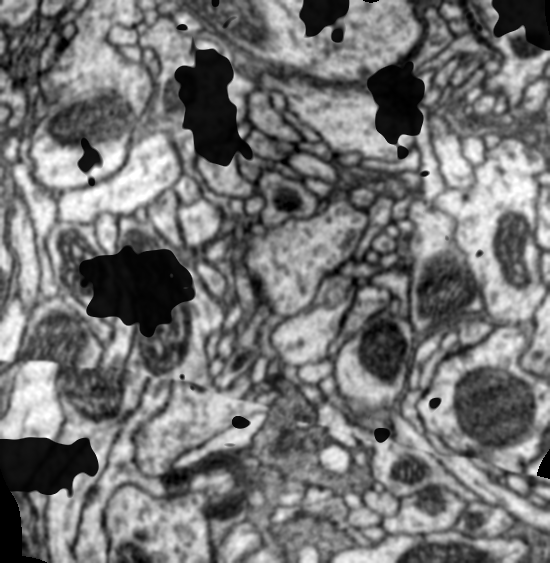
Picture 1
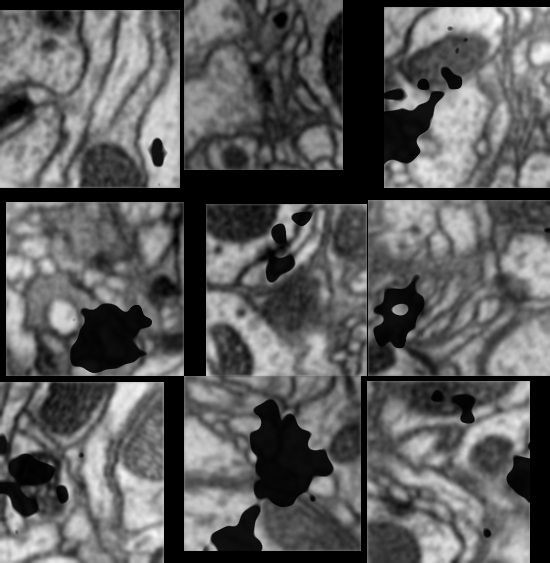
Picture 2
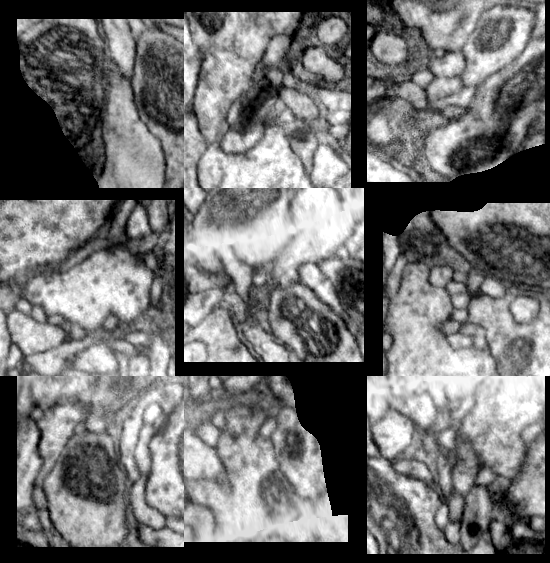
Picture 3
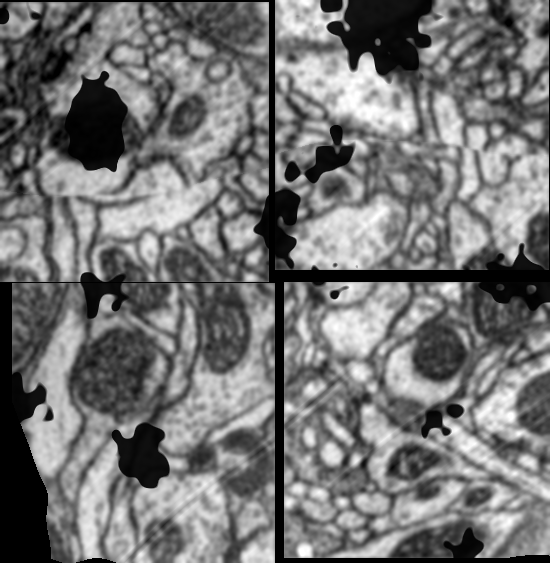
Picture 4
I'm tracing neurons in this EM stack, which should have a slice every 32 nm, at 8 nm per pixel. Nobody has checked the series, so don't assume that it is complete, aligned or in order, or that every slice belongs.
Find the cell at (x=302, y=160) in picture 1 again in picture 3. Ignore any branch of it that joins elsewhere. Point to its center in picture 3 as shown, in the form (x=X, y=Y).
(x=99, y=358)

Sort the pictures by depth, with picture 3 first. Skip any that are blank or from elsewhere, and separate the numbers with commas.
3, 2, 1, 4

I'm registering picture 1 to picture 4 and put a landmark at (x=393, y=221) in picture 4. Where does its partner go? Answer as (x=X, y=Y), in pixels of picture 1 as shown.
(x=349, y=228)

